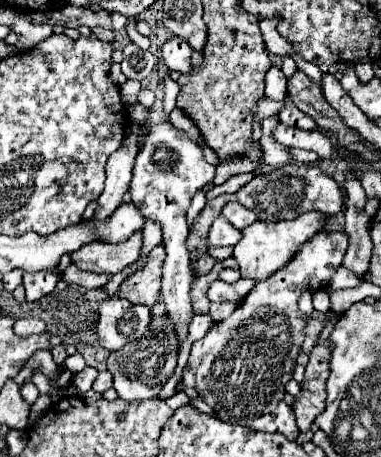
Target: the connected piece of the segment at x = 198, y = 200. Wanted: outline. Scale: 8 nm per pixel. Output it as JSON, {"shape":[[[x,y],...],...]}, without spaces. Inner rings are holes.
{"shape":[[[208,184],[208,185],[204,186],[202,189],[200,189],[196,193],[196,195],[194,195],[194,197],[192,199],[192,203],[187,211],[187,223],[188,223],[189,227],[193,224],[194,220],[196,219],[196,217],[199,215],[201,210],[205,206],[206,194],[213,187],[214,187],[214,185]]]}

